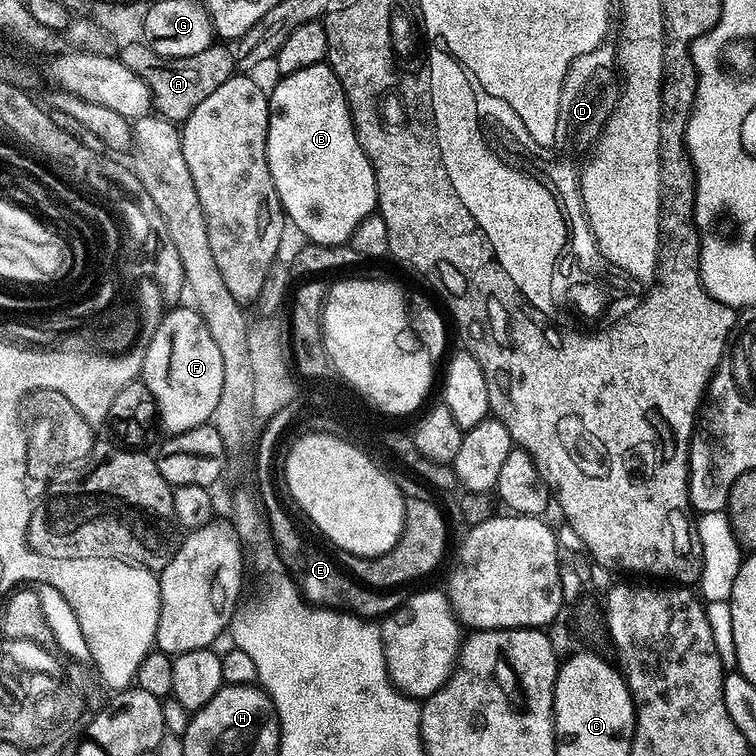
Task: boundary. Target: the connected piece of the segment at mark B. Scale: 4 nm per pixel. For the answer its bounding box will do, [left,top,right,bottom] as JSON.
[266,62,377,244]

